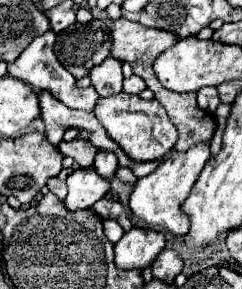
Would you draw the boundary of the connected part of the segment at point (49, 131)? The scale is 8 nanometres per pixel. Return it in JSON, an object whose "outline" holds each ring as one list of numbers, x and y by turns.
{"outline":[[47,90,41,92,39,98,41,98,41,118,45,122,45,136,53,146,57,146,63,140,63,134,65,134,67,128,77,126,77,128,89,132,89,140,97,148,109,148,111,152,115,152,117,158,119,158,119,164,129,166,137,178,149,174,155,168,155,164,159,164,159,162,131,162,131,158,127,158,125,152,107,136,105,128,95,120,93,112,89,114,89,112,65,108]]}

